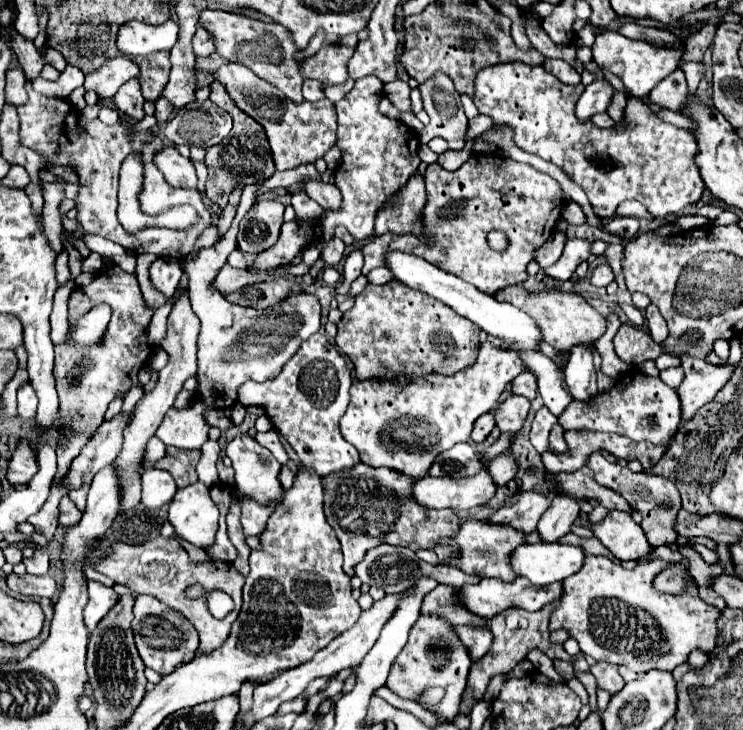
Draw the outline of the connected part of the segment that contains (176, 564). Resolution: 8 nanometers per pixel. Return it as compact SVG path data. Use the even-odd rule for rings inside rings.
M158 534L156 538L138 545L116 542L112 548L114 548L114 552L106 558L100 558L96 570L110 576L114 582L128 586L136 594L150 594L150 596L158 598L160 602L164 602L166 606L170 606L172 610L182 612L200 634L200 652L202 654L212 654L214 650L218 650L226 642L226 638L230 634L230 626L238 618L238 612L242 606L242 586L244 586L244 576L236 568L232 568L232 564L218 562L218 560L210 560L206 564L196 564L190 560L186 550L180 546L180 542L174 536L166 540ZM196 582L200 582L206 592L222 590L222 592L230 594L232 600L236 602L234 612L230 616L226 616L224 620L214 620L206 608L204 598L196 598L196 600L186 598L184 590Z

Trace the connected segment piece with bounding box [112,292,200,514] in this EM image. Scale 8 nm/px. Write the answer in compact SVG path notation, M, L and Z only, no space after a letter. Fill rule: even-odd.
M184 292L178 302L174 304L170 316L168 316L168 332L164 340L160 342L160 348L168 354L168 364L158 372L158 384L152 392L144 394L134 408L134 414L124 428L124 444L118 454L118 458L112 462L112 466L118 472L118 482L120 482L120 514L126 514L134 506L140 504L140 478L144 474L144 450L146 442L156 434L156 428L160 426L164 414L172 408L176 394L180 392L182 384L186 378L194 376L196 372L196 340L200 332L200 320L194 316L188 300L188 292Z

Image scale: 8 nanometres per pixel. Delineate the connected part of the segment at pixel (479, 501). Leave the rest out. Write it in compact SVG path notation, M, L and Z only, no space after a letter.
M484 468L476 476L466 478L432 478L424 476L414 484L414 498L426 508L470 510L484 506L494 494L496 484Z

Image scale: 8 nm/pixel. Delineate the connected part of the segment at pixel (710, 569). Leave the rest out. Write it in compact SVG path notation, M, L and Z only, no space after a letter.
M689 543L683 546L676 544L676 546L679 552L690 560L688 572L696 580L698 586L710 586L714 578L718 578L718 576L724 574L724 570L722 570L720 564L714 564L714 566L712 564L706 564L701 555Z

